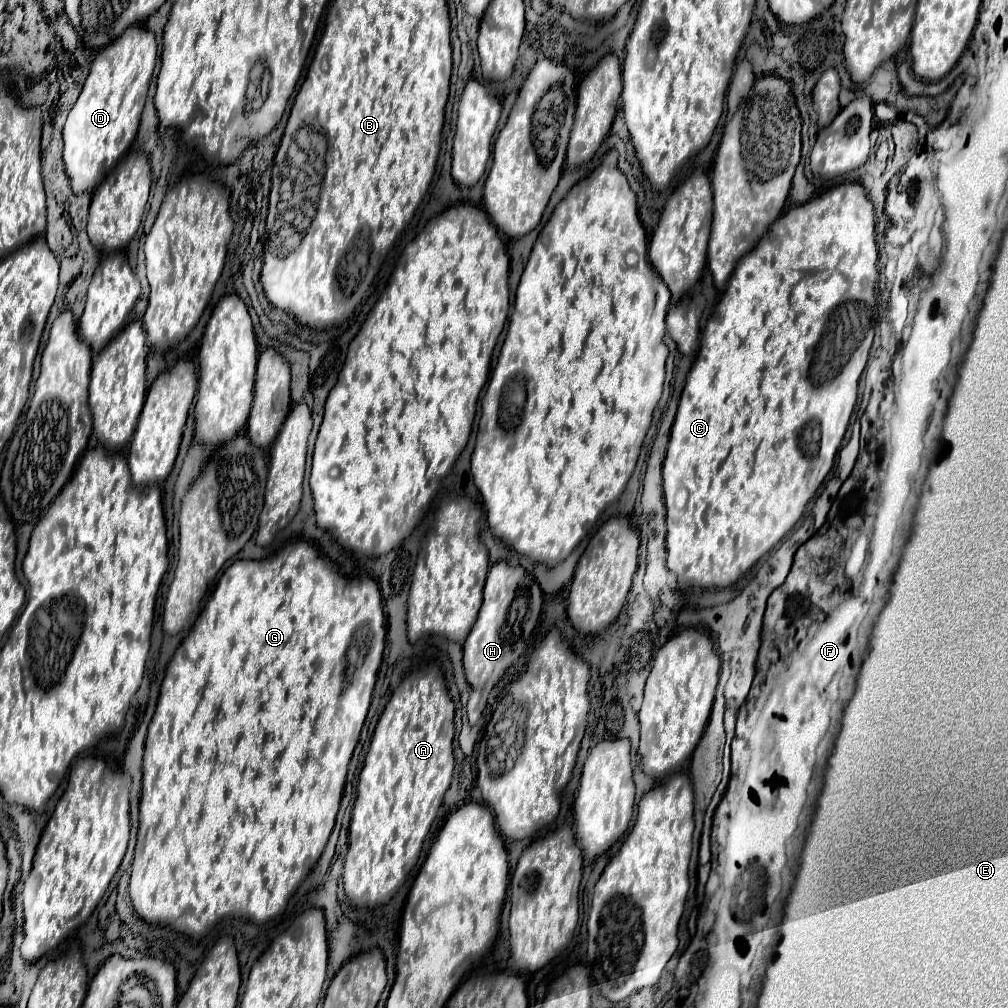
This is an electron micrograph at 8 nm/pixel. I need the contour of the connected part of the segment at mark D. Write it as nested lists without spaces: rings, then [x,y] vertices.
[[[143,26],[127,28],[111,46],[95,56],[81,96],[63,128],[63,162],[75,194],[93,192],[135,140],[155,60],[155,34]]]

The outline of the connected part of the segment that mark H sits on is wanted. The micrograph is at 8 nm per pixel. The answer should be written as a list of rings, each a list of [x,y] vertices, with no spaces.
[[[505,560],[491,566],[483,590],[483,606],[479,618],[463,644],[463,668],[471,686],[471,696],[467,704],[471,726],[481,718],[481,712],[487,706],[487,698],[501,676],[513,662],[517,662],[525,654],[539,622],[541,606],[543,592],[521,566],[509,566]]]

